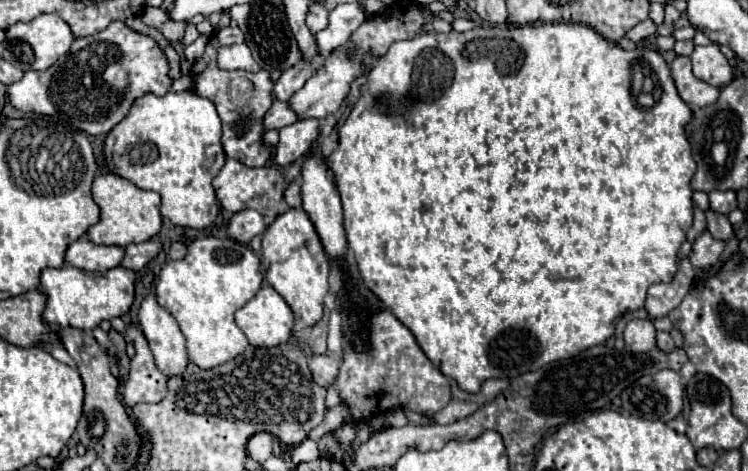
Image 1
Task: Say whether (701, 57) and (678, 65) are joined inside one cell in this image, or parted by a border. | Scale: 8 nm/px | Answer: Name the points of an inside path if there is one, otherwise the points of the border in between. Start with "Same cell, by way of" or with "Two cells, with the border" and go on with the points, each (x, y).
Two cells, with the border (690, 57), (694, 76), (714, 88), (721, 89)

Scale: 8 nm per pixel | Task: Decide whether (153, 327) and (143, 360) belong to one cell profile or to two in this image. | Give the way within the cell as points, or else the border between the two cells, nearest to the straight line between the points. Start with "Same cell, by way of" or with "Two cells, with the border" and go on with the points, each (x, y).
Two cells, with the border (138, 324), (148, 341), (156, 366), (169, 379)

